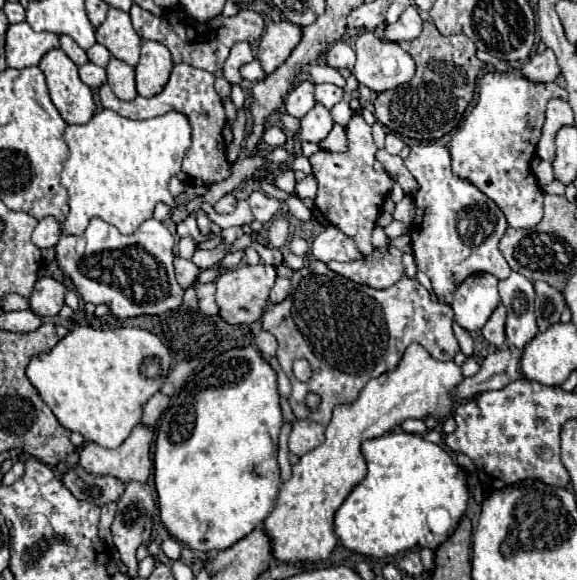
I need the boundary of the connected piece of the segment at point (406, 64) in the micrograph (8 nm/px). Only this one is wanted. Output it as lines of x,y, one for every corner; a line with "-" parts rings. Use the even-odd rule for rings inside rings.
365,31
357,37
355,41
355,53
357,53
357,63
355,63
355,77
359,83
367,85
375,93
383,93
389,89
395,89
399,85
405,85
413,79
415,75
415,63
407,51
403,51
397,43
381,43
373,31

